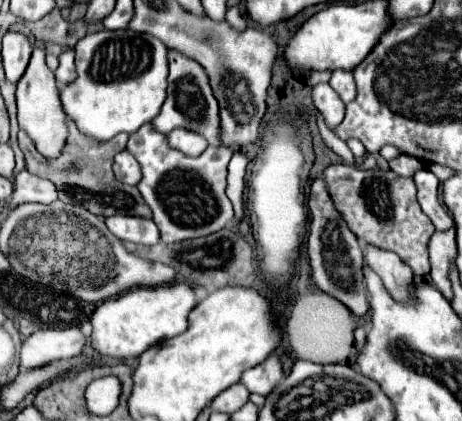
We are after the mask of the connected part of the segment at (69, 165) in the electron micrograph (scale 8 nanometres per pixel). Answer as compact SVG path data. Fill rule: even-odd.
M70 119L68 121L68 147L64 147L64 155L60 159L48 161L48 159L38 159L38 151L32 149L30 139L24 135L24 131L18 133L18 145L24 153L24 161L26 161L26 171L30 171L32 175L38 175L42 179L48 179L56 185L58 189L58 199L64 203L72 203L72 205L82 205L84 209L100 215L100 217L110 217L114 213L120 215L138 215L138 217L150 217L152 211L146 205L146 201L142 199L140 191L136 187L128 187L122 189L124 185L120 185L114 177L112 171L112 159L118 151L126 149L126 141L128 135L120 133L108 141L96 141L90 139L86 135L82 135L76 127L76 123Z

